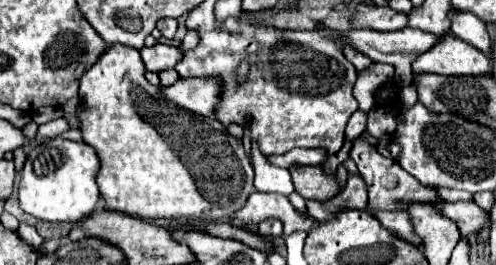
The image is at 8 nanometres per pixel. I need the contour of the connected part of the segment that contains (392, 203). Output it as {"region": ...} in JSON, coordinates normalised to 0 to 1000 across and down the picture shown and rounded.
{"region":[[[716,528],[712,558],[704,574],[704,596],[716,604],[724,657],[732,664],[736,694],[744,702],[744,785],[768,785],[768,792],[804,792],[808,762],[897,762],[881,717],[865,709],[865,702],[849,702],[829,657],[817,657],[817,642],[808,642],[808,626],[800,626],[796,604],[768,589],[748,543],[732,536],[732,528]]]}

